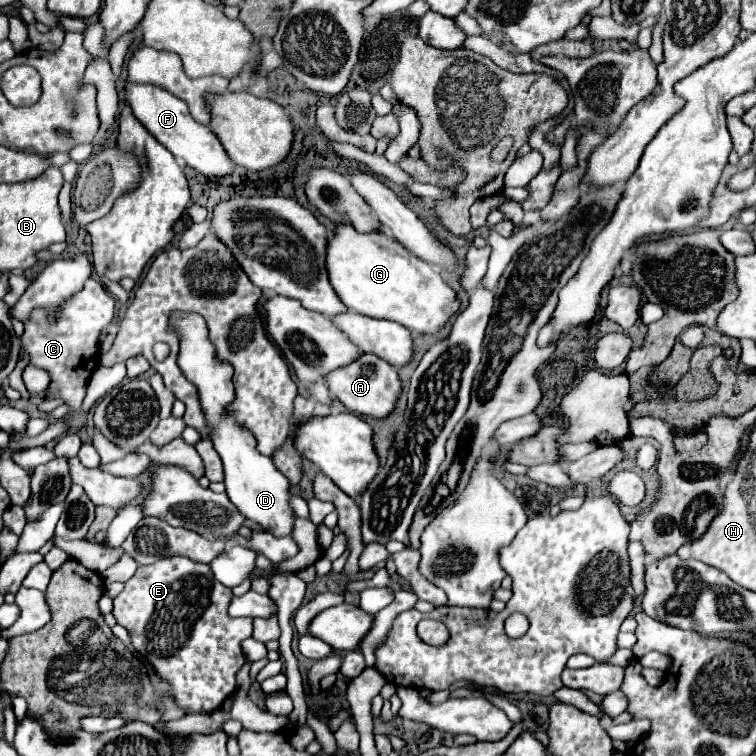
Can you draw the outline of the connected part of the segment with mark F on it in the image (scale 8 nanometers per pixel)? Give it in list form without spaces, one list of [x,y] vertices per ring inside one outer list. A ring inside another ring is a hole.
[[[126,82],[126,104],[132,108],[132,114],[144,128],[160,142],[164,144],[180,162],[186,162],[194,170],[206,176],[226,176],[232,172],[234,164],[226,156],[222,144],[218,138],[210,132],[208,126],[198,124],[190,112],[186,102],[176,98],[172,92],[164,90],[162,86],[156,84],[136,84],[136,82]]]

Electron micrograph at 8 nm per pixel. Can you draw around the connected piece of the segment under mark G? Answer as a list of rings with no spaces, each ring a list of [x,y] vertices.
[[[336,224],[326,244],[326,270],[334,292],[350,312],[390,318],[416,334],[436,334],[460,306],[438,270],[384,232],[360,234],[352,224]]]

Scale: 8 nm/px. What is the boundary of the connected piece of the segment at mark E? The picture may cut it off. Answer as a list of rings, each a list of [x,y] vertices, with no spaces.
[[[182,556],[162,558],[150,566],[138,566],[122,594],[114,598],[112,614],[116,622],[128,630],[134,650],[148,660],[158,678],[170,684],[174,702],[186,714],[214,714],[220,710],[224,700],[236,692],[236,674],[246,662],[242,640],[252,636],[252,620],[230,618],[226,612],[230,598],[232,592],[210,576],[208,564]]]

